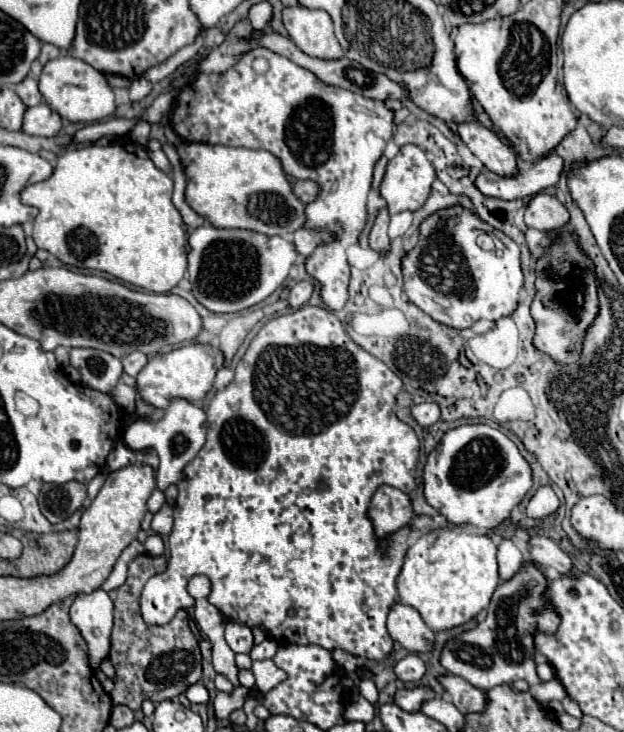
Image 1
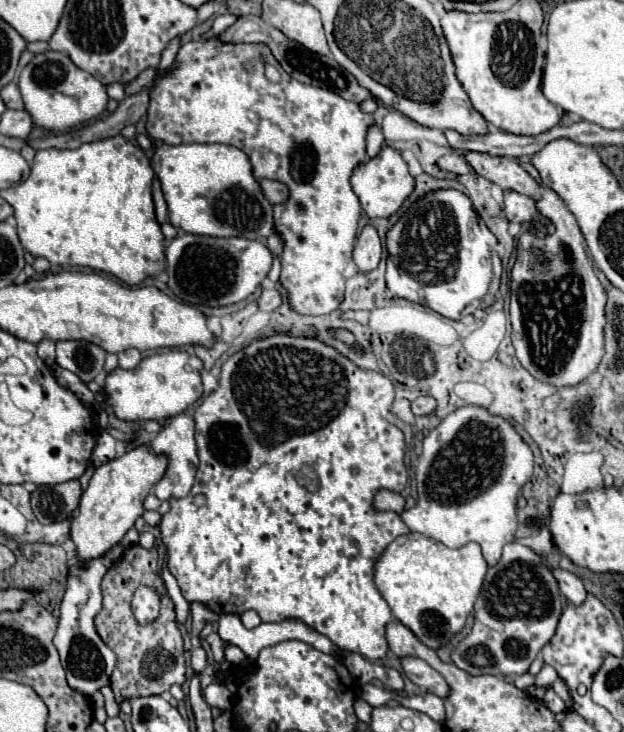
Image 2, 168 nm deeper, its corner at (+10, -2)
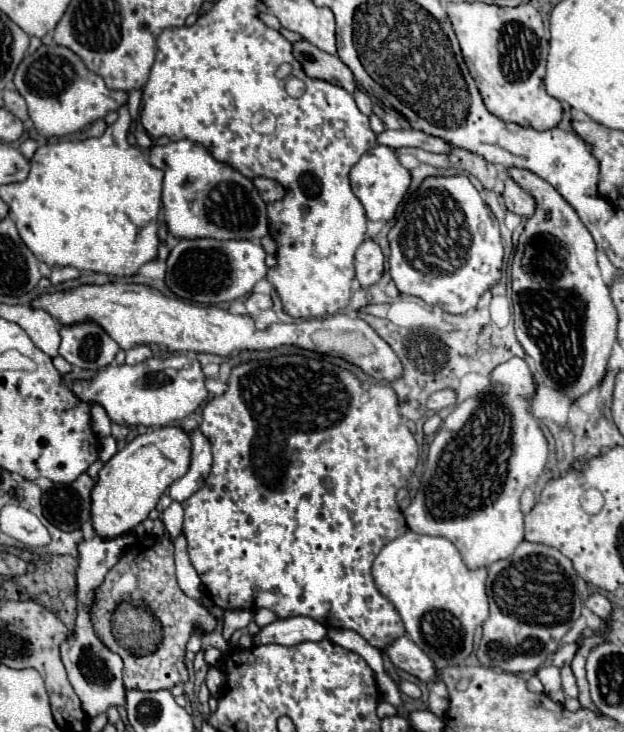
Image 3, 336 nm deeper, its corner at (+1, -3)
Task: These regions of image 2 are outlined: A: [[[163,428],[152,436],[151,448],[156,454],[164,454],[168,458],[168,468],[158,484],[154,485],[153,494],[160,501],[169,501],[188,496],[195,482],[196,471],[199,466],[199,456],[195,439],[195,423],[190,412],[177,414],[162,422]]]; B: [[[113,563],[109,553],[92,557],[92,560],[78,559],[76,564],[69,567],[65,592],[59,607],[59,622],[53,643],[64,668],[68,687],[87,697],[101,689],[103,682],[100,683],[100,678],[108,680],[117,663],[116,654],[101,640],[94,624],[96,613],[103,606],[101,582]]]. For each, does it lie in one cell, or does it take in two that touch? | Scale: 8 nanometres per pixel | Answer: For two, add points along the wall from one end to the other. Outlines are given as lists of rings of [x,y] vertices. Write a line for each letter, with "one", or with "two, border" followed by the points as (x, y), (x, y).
A: one
B: one

